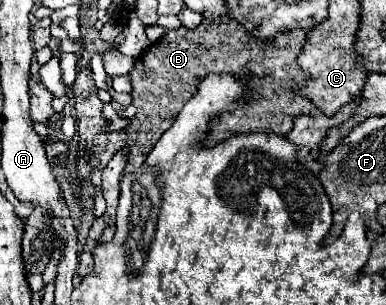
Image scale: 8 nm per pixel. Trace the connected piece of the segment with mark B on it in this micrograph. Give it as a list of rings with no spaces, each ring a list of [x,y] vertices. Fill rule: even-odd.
[[[202,20],[202,24],[194,32],[186,32],[184,28],[168,30],[158,42],[146,48],[136,60],[134,68],[128,72],[132,84],[132,104],[136,106],[136,116],[130,124],[116,132],[106,132],[106,120],[102,118],[102,102],[98,98],[98,88],[92,80],[90,68],[78,68],[76,82],[72,86],[74,96],[74,114],[78,126],[78,152],[76,152],[76,170],[72,176],[76,178],[74,194],[80,198],[82,212],[90,212],[94,208],[94,184],[90,180],[90,172],[94,168],[104,168],[106,162],[122,148],[128,146],[126,170],[124,174],[138,168],[144,158],[152,152],[160,134],[170,128],[176,120],[182,106],[196,94],[198,84],[208,74],[232,74],[234,78],[248,80],[248,96],[246,102],[230,112],[222,112],[210,124],[208,136],[202,146],[212,146],[234,136],[234,134],[250,134],[250,132],[272,132],[278,136],[286,136],[292,128],[292,122],[298,114],[308,114],[314,104],[302,96],[294,96],[290,90],[306,80],[304,72],[298,72],[296,58],[302,50],[302,42],[306,42],[308,30],[290,30],[280,34],[274,44],[264,44],[254,40],[236,20],[230,22],[210,22]],[[250,72],[254,78],[250,78]],[[160,126],[160,128],[154,128]]]

